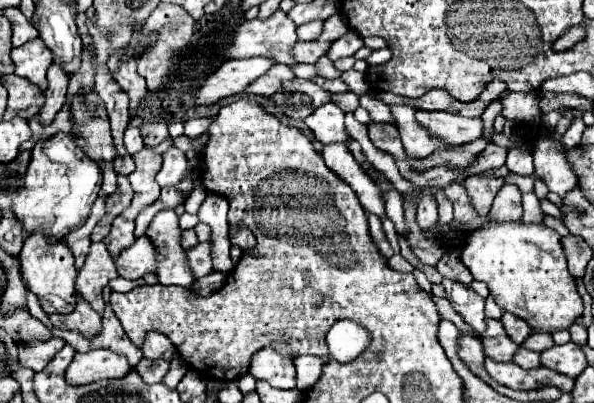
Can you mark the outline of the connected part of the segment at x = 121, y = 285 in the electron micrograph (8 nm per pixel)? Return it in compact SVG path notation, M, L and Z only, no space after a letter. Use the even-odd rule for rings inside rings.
M121 276L111 281L110 287L114 288L113 291L119 291L125 293L135 288L136 286L145 284L144 279L139 279L137 281L131 281L125 279Z

